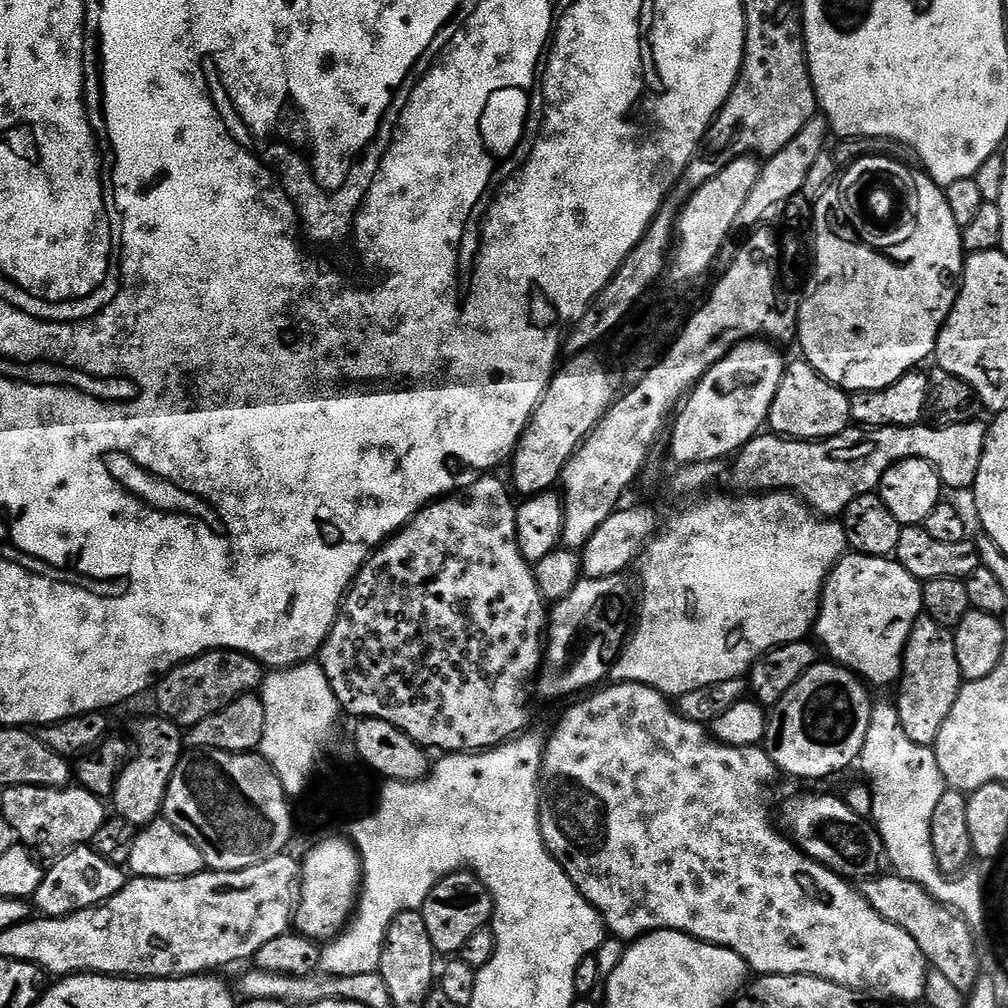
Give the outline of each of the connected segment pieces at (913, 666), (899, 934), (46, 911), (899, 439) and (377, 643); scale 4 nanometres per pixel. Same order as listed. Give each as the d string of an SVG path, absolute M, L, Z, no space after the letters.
M921 614L914 622L904 647L904 662L900 666L898 681L900 693L894 697L902 730L906 730L908 737L918 742L918 746L935 745L938 730L942 730L942 722L950 718L950 710L954 710L961 687L955 635Z
M609 683L609 688L601 687L585 700L577 699L573 708L568 708L560 716L552 736L547 737L544 756L540 759L540 787L538 789L538 817L540 833L546 850L566 870L570 882L586 898L590 906L604 919L605 929L615 939L631 942L650 932L684 932L695 940L717 944L734 950L748 963L753 973L765 976L817 976L834 982L838 986L853 988L872 998L901 1000L904 1004L923 1001L926 978L930 965L925 960L918 942L906 934L894 922L886 922L866 902L859 891L837 872L832 872L818 861L811 860L800 851L779 827L772 825L768 812L764 809L764 791L775 782L778 771L774 762L764 752L763 747L735 748L720 743L711 735L705 725L690 722L675 707L669 697L648 688L645 684Z
M91 846L69 848L52 865L47 865L42 886L38 886L34 897L34 908L41 917L69 916L78 910L93 908L96 904L103 904L114 894L124 889L126 872L121 865L111 864L102 858Z
M921 422L905 428L871 430L852 426L829 440L815 442L790 440L787 436L775 434L764 435L758 434L735 453L731 461L732 484L736 487L733 489L740 494L767 494L783 490L799 498L821 517L836 518L846 510L846 506L850 506L850 502L854 502L854 498L876 492L882 474L886 474L890 466L910 458L930 462L945 489L971 489L982 462L986 428L980 422L947 426Z
M480 474L475 477L473 484L457 487L455 492L449 492L447 496L440 497L427 504L420 513L413 518L405 528L395 532L389 540L385 540L379 548L373 552L371 558L360 567L360 573L352 579L352 584L348 587L347 594L344 595L344 603L340 606L340 613L334 622L334 626L330 630L330 634L324 640L324 645L320 647L318 653L318 663L323 668L326 678L330 682L330 690L334 690L334 698L340 703L341 709L345 713L349 712L352 718L365 716L366 718L382 718L382 722L390 722L390 726L398 726L398 730L402 730L412 739L415 744L419 744L425 750L433 750L437 748L437 753L451 754L454 752L483 752L489 748L497 748L499 744L504 744L514 736L519 736L521 732L529 727L528 712L523 708L524 704L524 683L533 679L534 673L539 669L542 663L542 645L546 640L546 629L548 627L549 609L546 607L546 601L542 598L542 594L538 594L538 584L536 582L536 574L533 565L529 564L520 552L520 547L516 541L516 510L517 505L512 504L512 498L508 494L510 488L507 483L504 484L496 477L496 474Z

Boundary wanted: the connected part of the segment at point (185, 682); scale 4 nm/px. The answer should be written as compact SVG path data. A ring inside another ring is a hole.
M223 648L196 656L160 677L154 688L159 715L181 730L193 728L202 718L210 718L210 714L218 714L218 710L230 706L230 702L255 693L264 683L265 675L265 665L245 652Z

